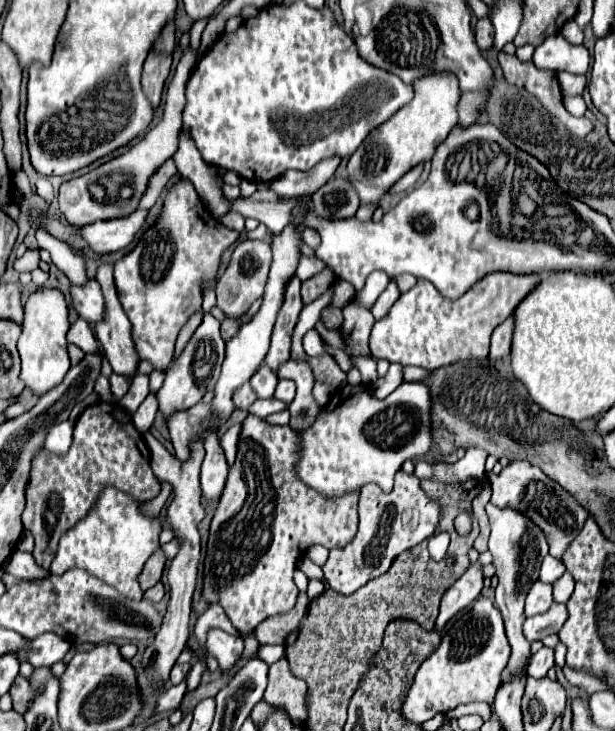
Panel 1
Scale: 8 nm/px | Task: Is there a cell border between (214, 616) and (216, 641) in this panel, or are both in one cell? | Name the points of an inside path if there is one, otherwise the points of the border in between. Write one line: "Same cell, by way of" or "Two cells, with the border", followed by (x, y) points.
Two cells, with the border (206, 645), (208, 633), (214, 629), (224, 630), (225, 632), (227, 632), (227, 634), (232, 634), (233, 636), (240, 635)

